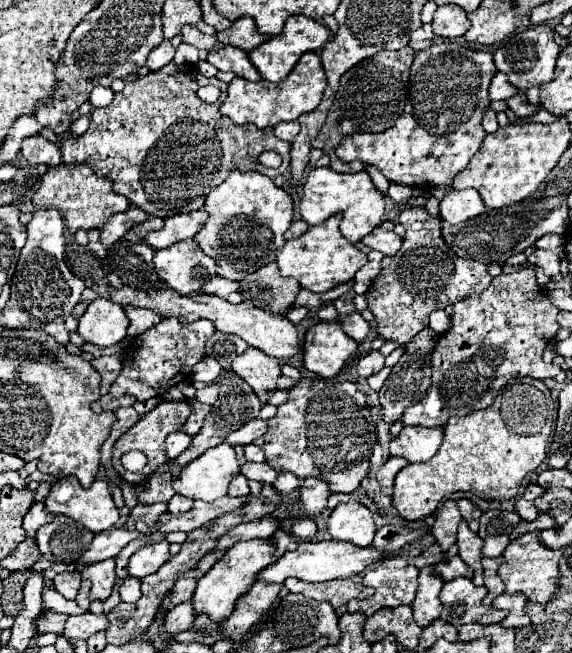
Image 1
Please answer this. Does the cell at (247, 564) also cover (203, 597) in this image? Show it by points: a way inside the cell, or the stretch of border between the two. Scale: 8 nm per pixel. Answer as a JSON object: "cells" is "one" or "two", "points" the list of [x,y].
{"cells":"one","points":[[226,588]]}

